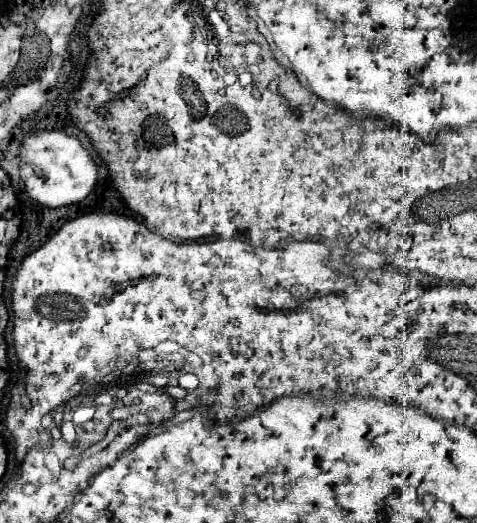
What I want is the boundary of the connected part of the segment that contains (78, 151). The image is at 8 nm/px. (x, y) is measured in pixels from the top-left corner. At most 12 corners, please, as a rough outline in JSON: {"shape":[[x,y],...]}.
{"shape":[[64,131],[28,135],[20,177],[56,209],[98,181],[88,149]]}

